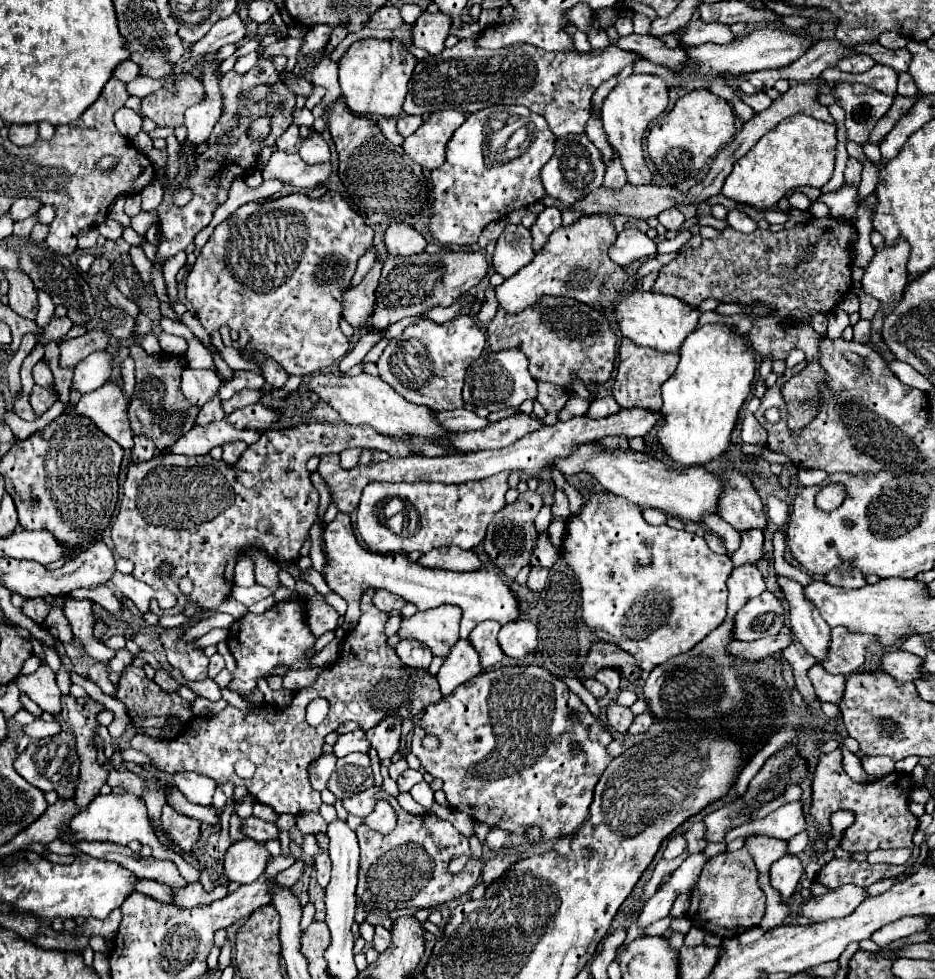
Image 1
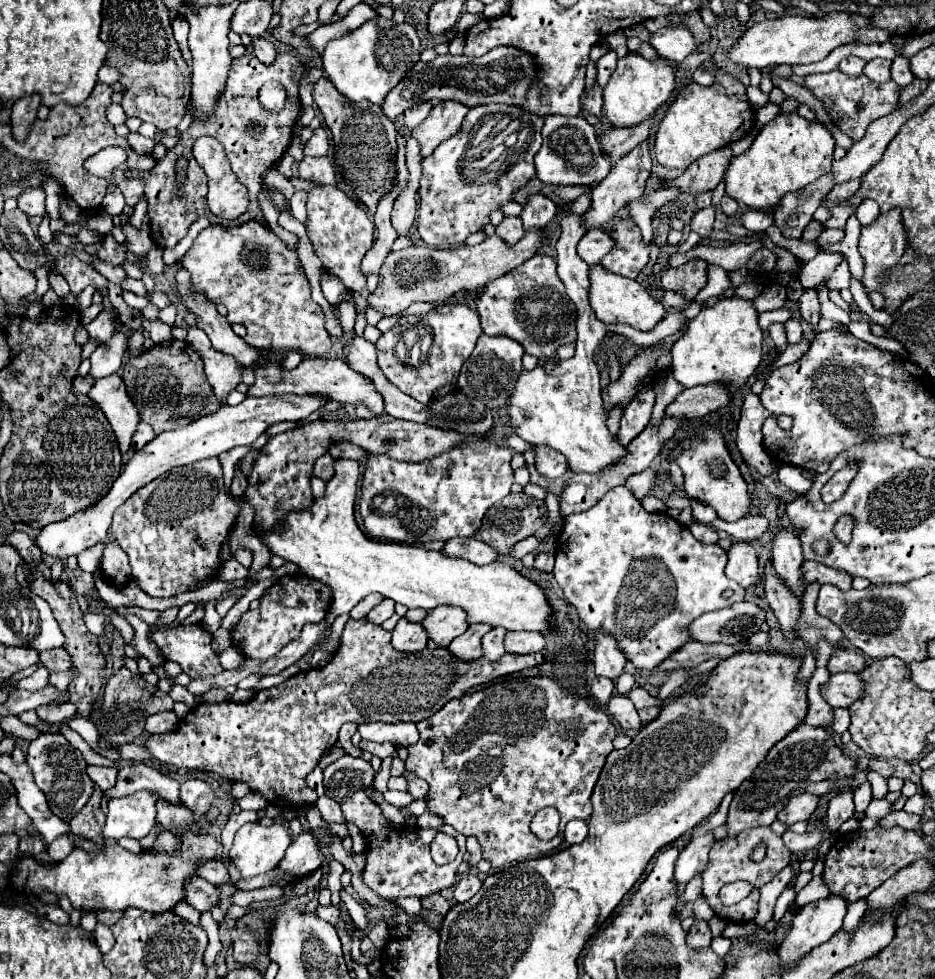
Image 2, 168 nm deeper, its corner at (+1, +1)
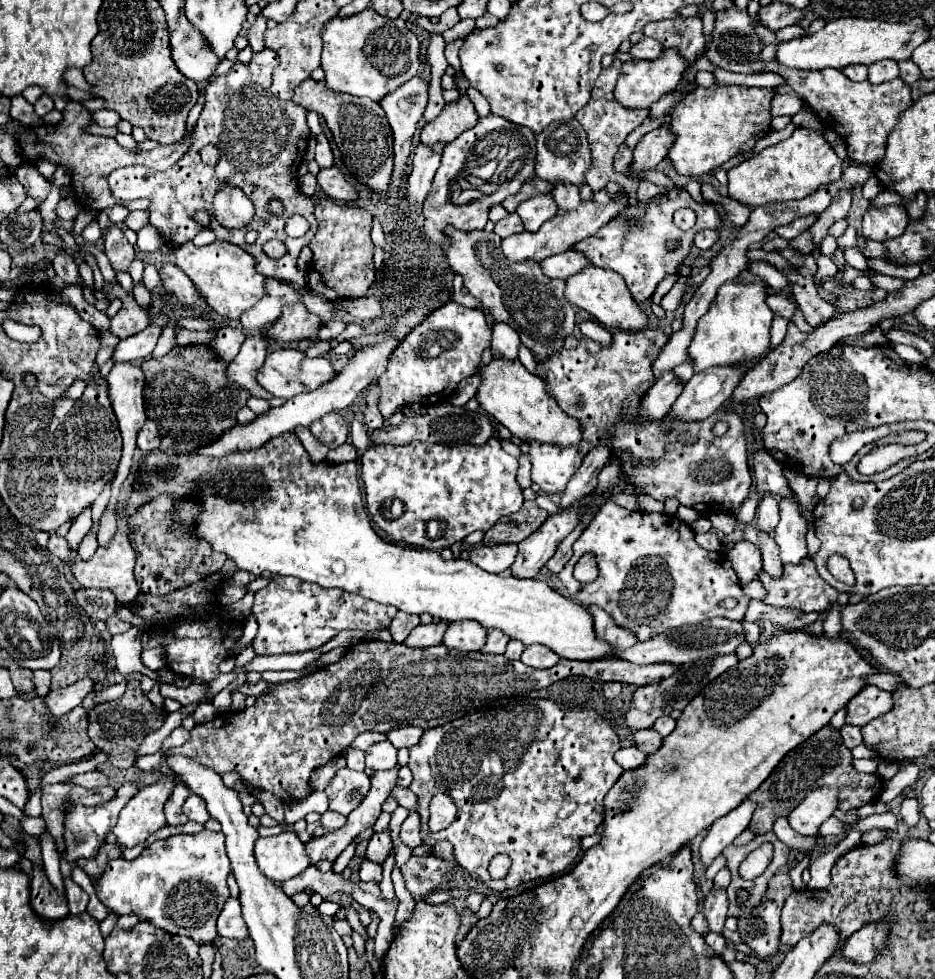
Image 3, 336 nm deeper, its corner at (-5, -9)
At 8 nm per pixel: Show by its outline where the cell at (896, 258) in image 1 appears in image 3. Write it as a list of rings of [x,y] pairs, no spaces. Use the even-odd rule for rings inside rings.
[[[868,206],[862,218],[862,234],[864,238],[886,242],[904,234],[906,224],[908,214],[904,206],[884,206],[884,208]]]

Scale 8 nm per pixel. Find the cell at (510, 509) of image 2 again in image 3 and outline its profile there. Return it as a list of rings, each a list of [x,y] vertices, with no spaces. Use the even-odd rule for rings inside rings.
[[[526,500],[524,506],[516,514],[508,514],[494,524],[486,536],[484,544],[494,546],[494,544],[518,544],[524,538],[528,538],[534,530],[540,528],[540,524],[548,518],[548,512],[542,510],[534,500]]]

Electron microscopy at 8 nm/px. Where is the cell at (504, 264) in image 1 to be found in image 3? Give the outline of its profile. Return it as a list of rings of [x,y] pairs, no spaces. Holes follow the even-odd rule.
[[[514,212],[514,214],[508,214],[506,218],[502,218],[500,222],[496,222],[494,226],[494,232],[500,236],[500,238],[506,238],[506,236],[512,236],[512,234],[518,234],[522,232],[524,226],[520,222],[520,216]]]

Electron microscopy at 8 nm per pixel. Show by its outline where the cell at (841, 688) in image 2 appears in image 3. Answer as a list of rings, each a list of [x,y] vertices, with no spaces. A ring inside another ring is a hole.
[[[866,686],[860,694],[856,694],[846,710],[848,710],[848,716],[846,716],[846,722],[852,724],[852,726],[866,726],[868,722],[872,722],[874,718],[886,714],[888,710],[892,710],[894,706],[894,698],[890,692],[884,692],[876,686]]]

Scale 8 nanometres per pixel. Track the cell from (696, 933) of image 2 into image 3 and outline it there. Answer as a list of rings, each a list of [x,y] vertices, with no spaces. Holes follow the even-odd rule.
[[[710,890],[704,900],[704,914],[710,926],[710,932],[722,932],[728,912],[726,890]]]

